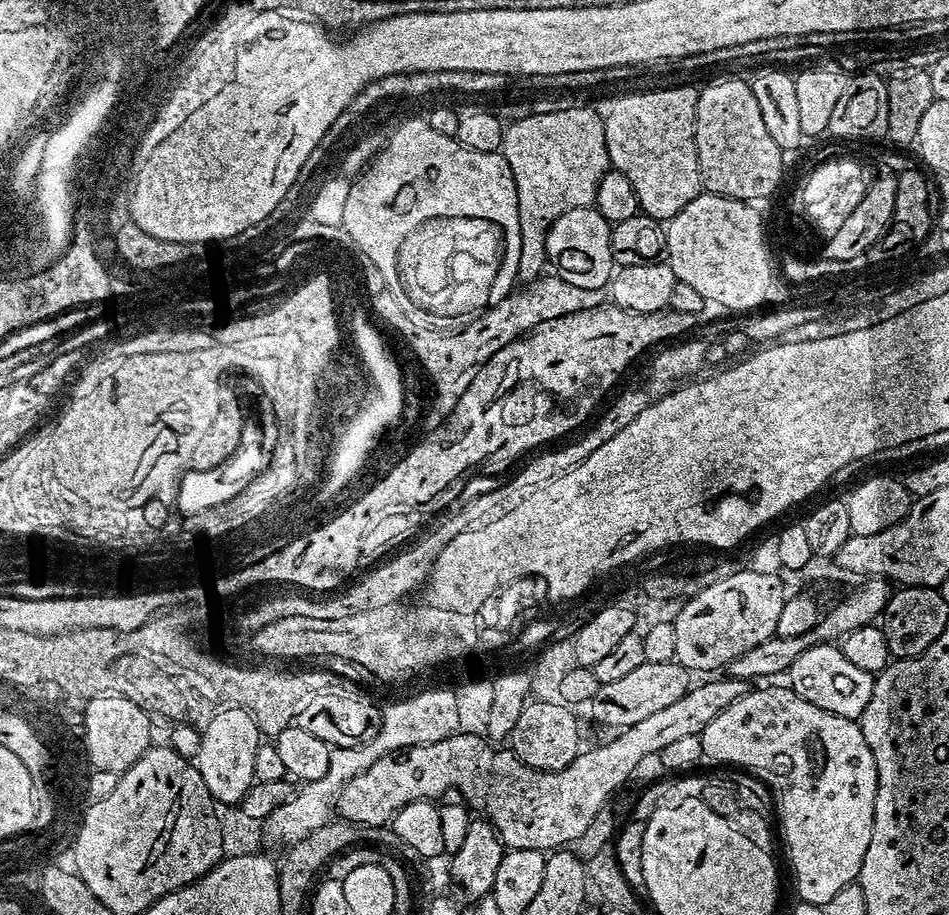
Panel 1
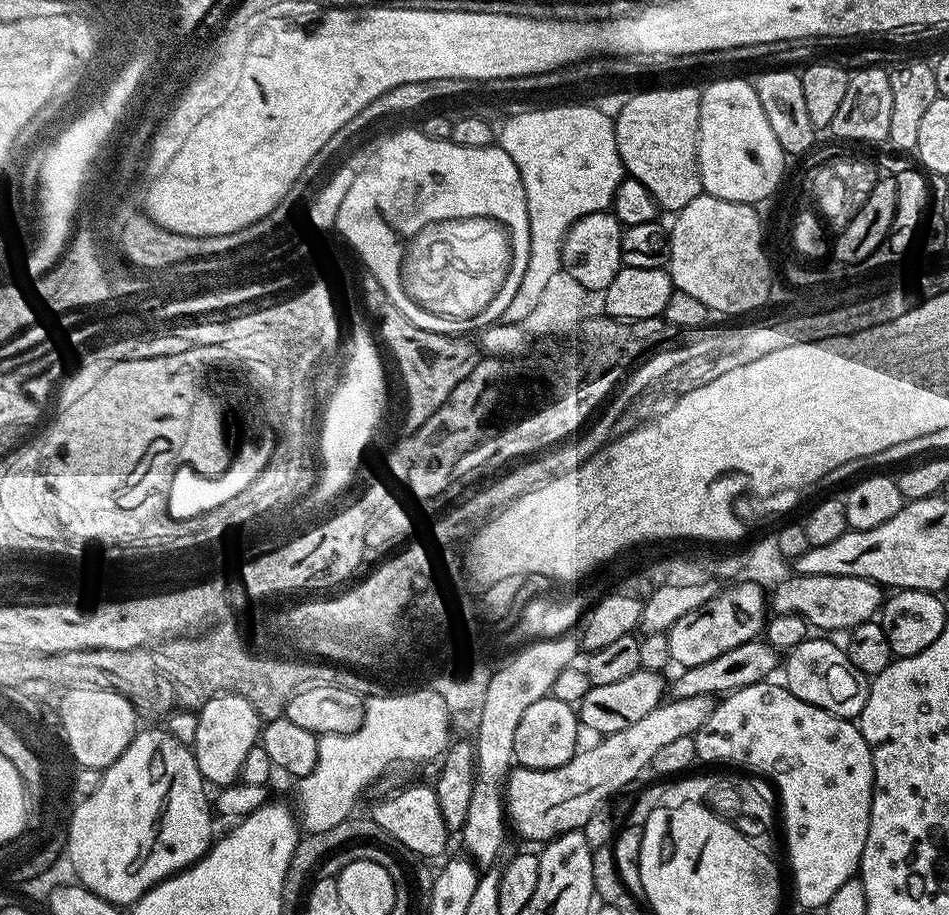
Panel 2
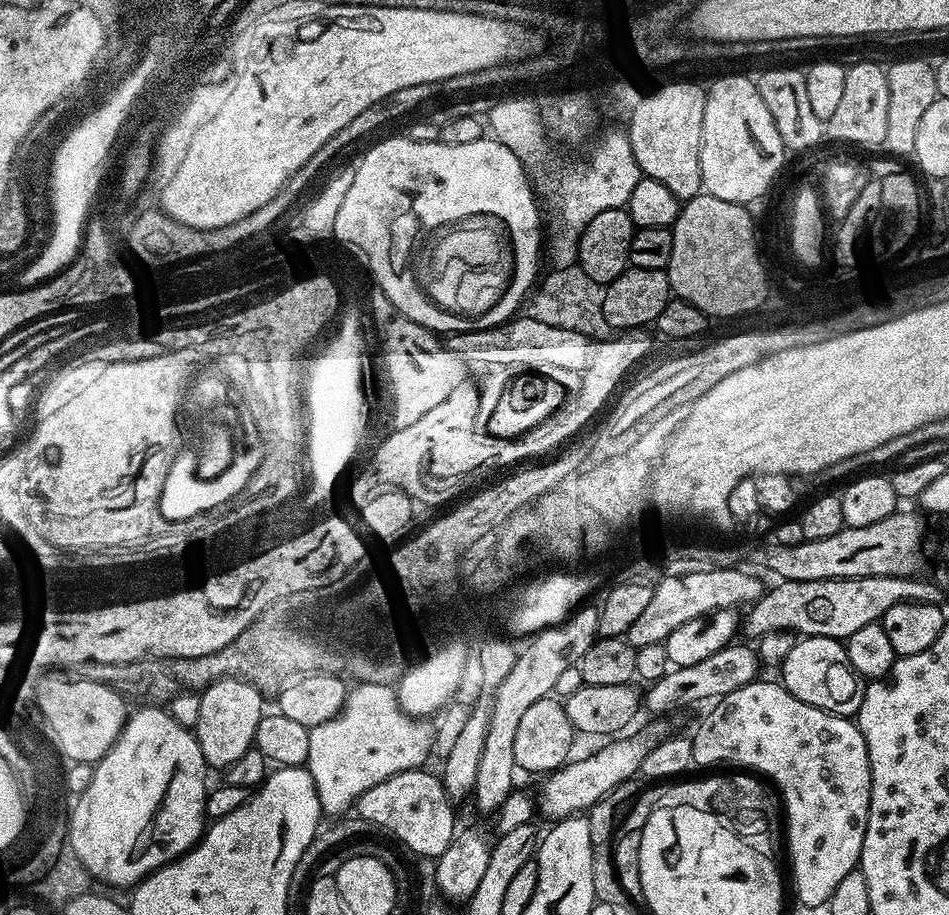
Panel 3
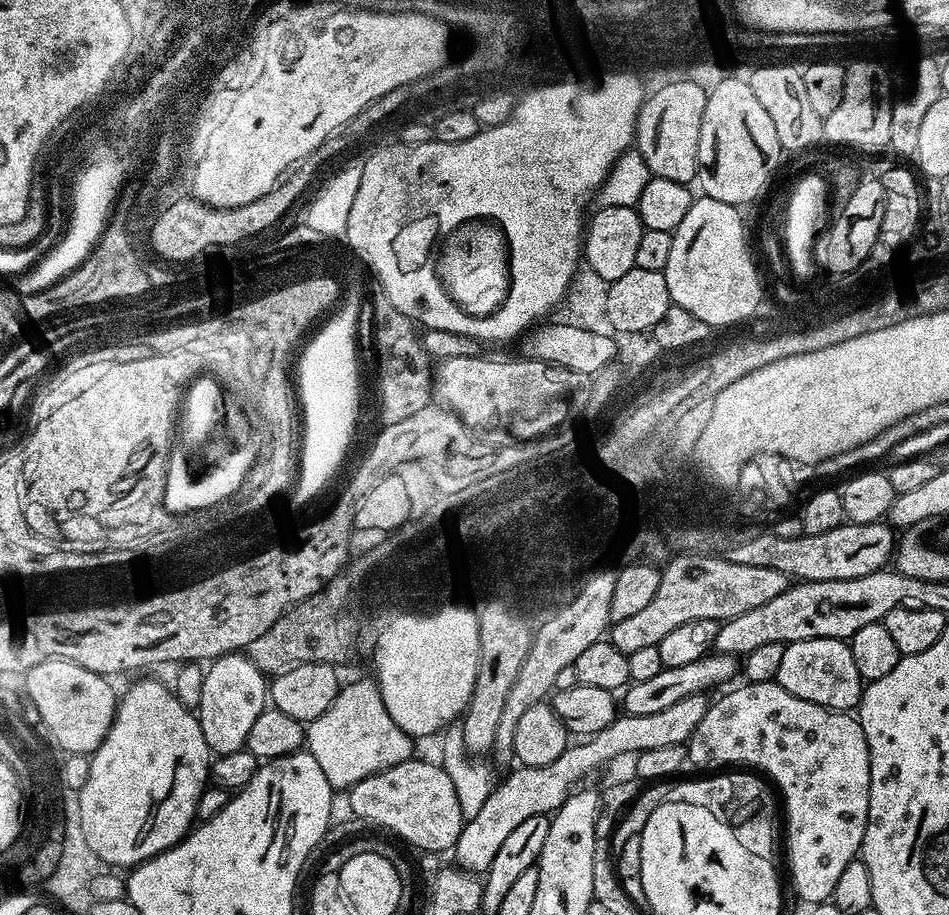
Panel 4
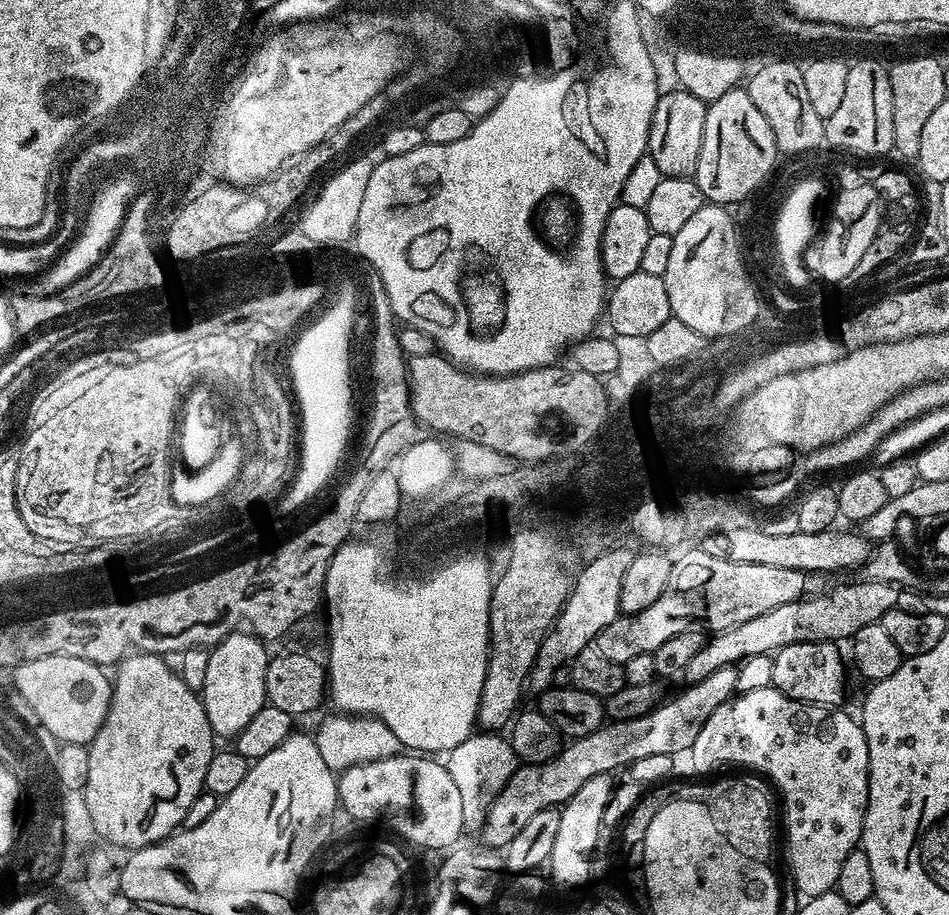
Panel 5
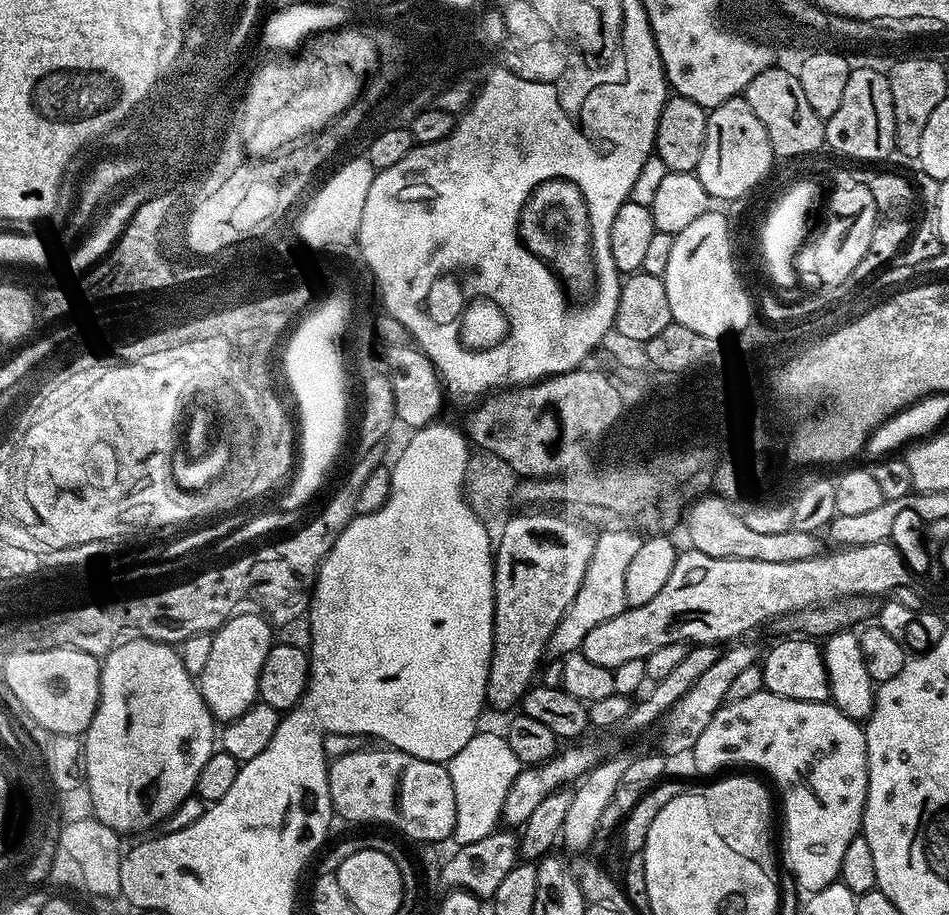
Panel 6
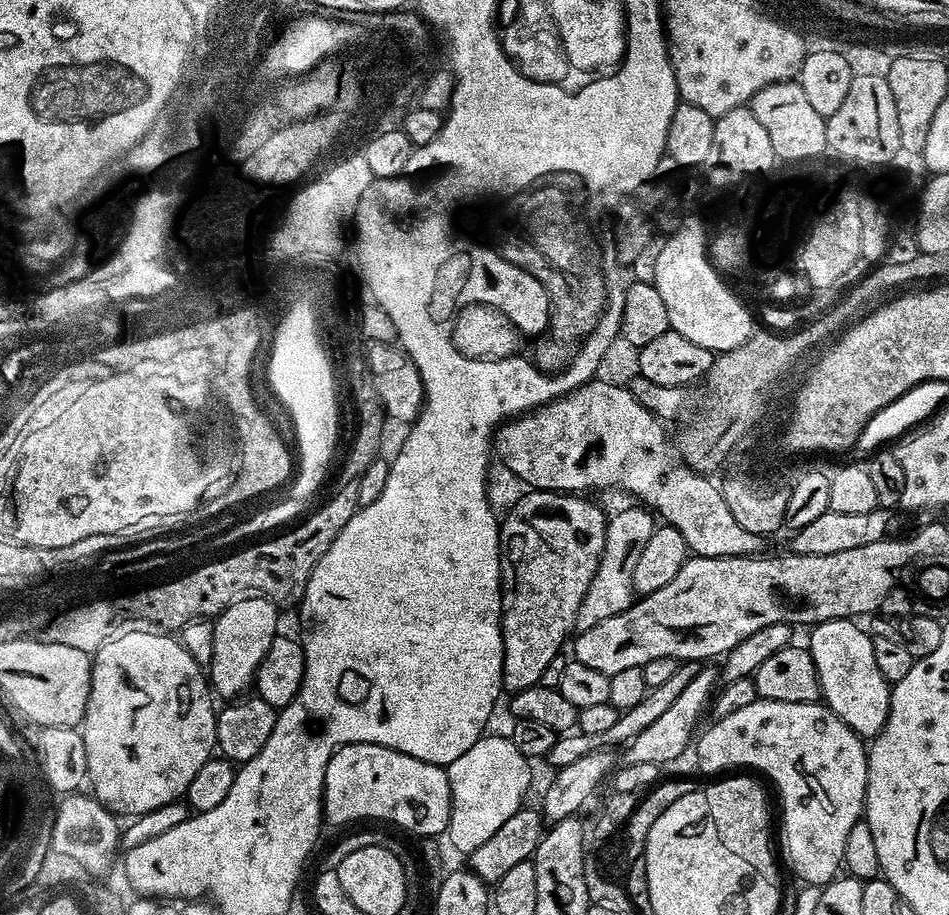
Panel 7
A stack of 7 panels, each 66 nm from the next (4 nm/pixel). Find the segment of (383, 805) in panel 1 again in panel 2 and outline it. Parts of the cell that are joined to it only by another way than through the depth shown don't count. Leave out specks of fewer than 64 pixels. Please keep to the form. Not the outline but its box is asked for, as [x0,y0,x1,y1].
[504,695,718,842]

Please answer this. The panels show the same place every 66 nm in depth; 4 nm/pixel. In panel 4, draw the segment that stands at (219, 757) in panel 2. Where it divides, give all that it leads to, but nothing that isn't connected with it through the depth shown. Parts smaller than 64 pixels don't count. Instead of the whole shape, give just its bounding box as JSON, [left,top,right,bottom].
[198,651,268,756]

